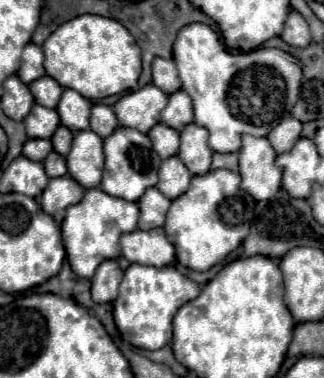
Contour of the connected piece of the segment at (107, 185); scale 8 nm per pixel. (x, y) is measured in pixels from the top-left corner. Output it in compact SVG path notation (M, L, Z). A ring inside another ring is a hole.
M117 127L103 141L103 151L105 151L105 169L103 169L101 189L105 193L113 197L121 197L125 201L137 201L147 187L157 185L157 169L161 165L161 159L151 147L151 141L147 135L139 133L137 129Z

